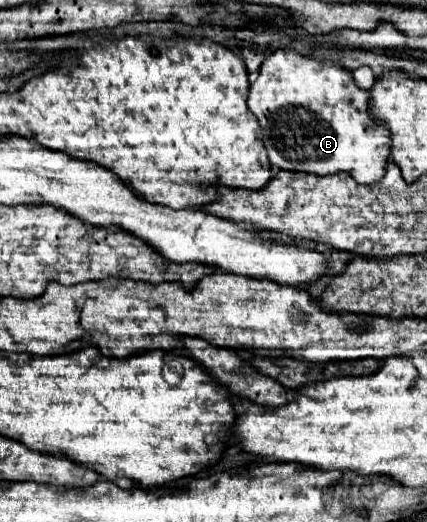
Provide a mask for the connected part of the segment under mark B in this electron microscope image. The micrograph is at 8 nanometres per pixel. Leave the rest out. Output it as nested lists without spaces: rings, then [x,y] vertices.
[[[291,49],[271,53],[249,91],[249,109],[259,119],[271,165],[283,171],[313,175],[349,173],[357,183],[371,185],[385,175],[391,135],[369,111],[369,91],[355,85],[351,71],[333,61],[305,57]]]

